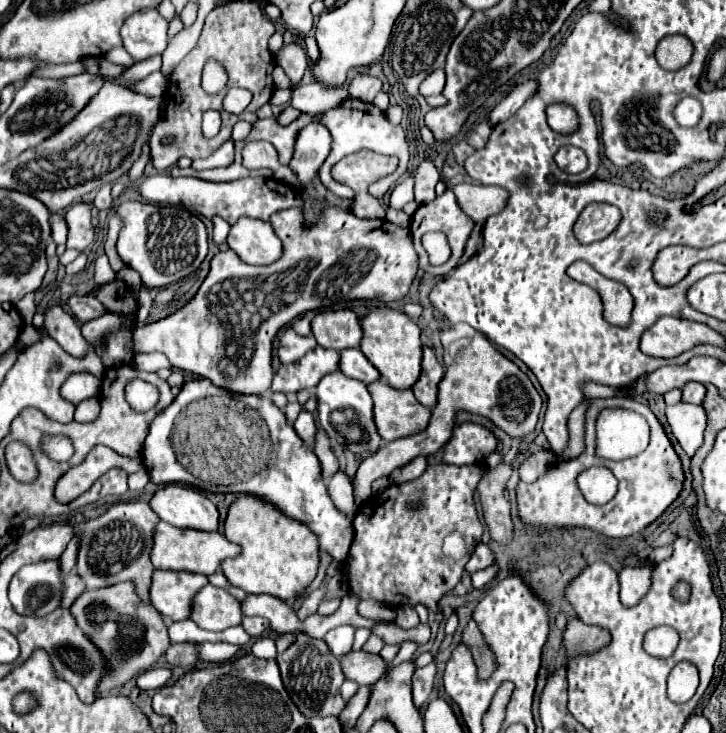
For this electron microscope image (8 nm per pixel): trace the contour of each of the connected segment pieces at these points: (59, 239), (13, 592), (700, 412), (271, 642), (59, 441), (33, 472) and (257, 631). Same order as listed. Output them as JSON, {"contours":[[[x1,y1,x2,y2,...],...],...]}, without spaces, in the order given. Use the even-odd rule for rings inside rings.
{"contours":[[[52,213,52,217,50,217,50,225,52,225,52,239,56,241,57,245,65,244,67,241,66,231,68,231,68,227,66,227,64,217,58,215,58,213]],[[48,559,22,567,10,581,10,601,20,615,44,617,60,607,60,561]],[[678,403,674,407,666,407,666,417,684,453,688,457,694,457,694,453,704,441,704,429,706,429,704,409,700,405]],[[271,637,256,639,256,643,252,645,252,653,256,657,262,657,262,659,274,659,278,655,275,640]],[[64,437,46,439,44,449,48,451,48,455,52,455,52,459,68,459,68,455,72,455,72,443,68,443,68,439]],[[8,445,6,447,6,463,12,471,12,477,20,483,32,483,38,477,38,467,32,457,32,451,26,445]],[[244,617,244,621,242,621,242,627,244,627,244,631,250,635,250,637,262,637,264,635,264,631,268,629,268,621,266,619,260,619,260,617]]]}

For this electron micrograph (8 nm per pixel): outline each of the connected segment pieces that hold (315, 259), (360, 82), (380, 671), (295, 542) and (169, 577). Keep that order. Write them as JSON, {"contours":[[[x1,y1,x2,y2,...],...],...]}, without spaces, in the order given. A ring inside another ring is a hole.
{"contours":[[[326,207,322,211,320,221,304,229,302,211,284,209,276,211,270,217,272,227,276,229,276,235,280,239,286,239,286,255,280,259,280,263,272,263,268,267,252,267,246,265,232,249,224,249,216,253,210,261,210,273,196,291,196,295,178,311,172,315,158,319,148,325,140,325,134,329,134,341,138,353,152,353,160,351,168,357,172,367,178,367,182,371,202,375,216,383,218,387,228,387,230,391,240,393,254,393,264,395,266,389,270,389,274,367,272,367,272,343,276,333,288,325,298,315,310,311,310,309,322,309,326,307,326,301,384,301,394,303,400,301,412,281,418,273,418,253,412,245,412,235,408,229,396,227,384,219,358,219,348,209,340,207],[236,349,236,373,230,373,224,369,226,359,234,355]],[[356,75,350,81,350,95,356,99,364,99,364,101,372,101,376,97,376,93,382,89,382,79,374,77,374,75]],[[350,651,340,659,342,671,346,679,356,681,358,685,372,685,388,673,388,661,380,655,372,655,366,651]],[[240,495,228,511,224,535,228,541,238,543,242,553,236,559,226,559,226,563,222,563,222,573,234,587,244,589,246,593,266,593,286,603,296,601,318,573,320,549,316,535,312,535,304,523,284,519,284,515,272,511,272,507,268,507,268,503,260,503,260,499]],[[154,571,150,585,152,605,166,621,190,619,194,595,208,585,208,577,188,571]]]}

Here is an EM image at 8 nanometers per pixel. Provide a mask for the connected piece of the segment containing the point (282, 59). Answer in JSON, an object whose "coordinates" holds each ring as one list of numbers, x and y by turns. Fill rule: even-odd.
{"coordinates":[[290,43,290,45,284,45,278,53,276,53,276,61,278,65,284,69,284,73,292,79,294,85,300,83,306,67,308,67,308,55,302,47,302,43]]}

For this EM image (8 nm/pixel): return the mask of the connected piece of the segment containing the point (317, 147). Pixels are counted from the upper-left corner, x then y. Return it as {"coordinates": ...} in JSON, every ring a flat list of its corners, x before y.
{"coordinates":[[312,123,300,131,294,147,294,157,290,161,290,169,296,173,302,187,308,187,318,175,320,165,326,161,330,153,332,137,328,129,320,123]]}

